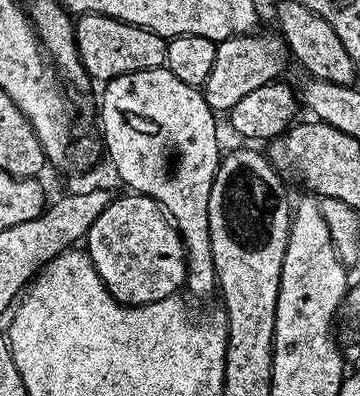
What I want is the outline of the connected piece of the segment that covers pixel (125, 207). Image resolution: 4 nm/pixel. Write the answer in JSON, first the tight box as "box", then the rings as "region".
{"box":[85,193,187,307],"region":[[[123,193],[93,221],[85,240],[85,250],[101,281],[112,297],[126,307],[170,299],[187,281],[187,250],[166,211],[147,195]]]}

